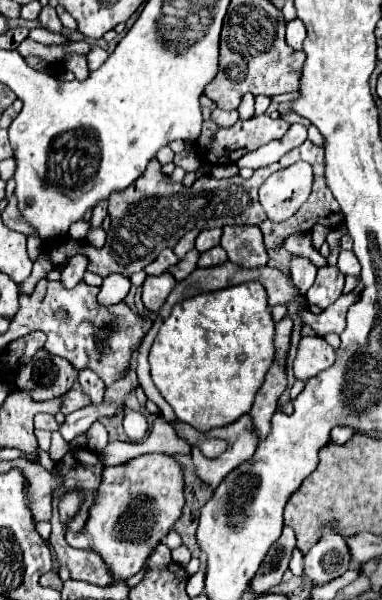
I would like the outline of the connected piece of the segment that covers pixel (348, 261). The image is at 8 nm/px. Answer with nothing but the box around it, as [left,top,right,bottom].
[339,250,361,276]

